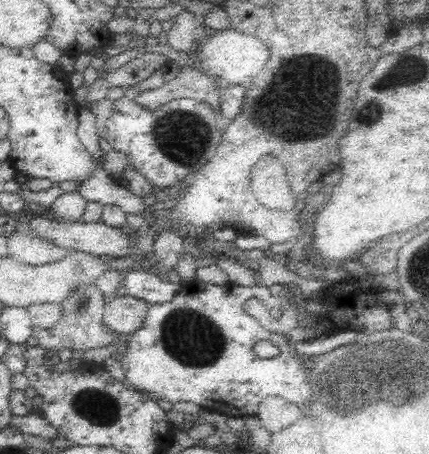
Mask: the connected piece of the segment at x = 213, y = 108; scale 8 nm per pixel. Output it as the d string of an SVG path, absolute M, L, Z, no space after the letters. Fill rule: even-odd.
M198 65L180 68L180 72L170 78L168 83L157 89L140 93L135 100L152 110L175 97L193 97L196 100L203 100L207 111L219 117L219 91L215 88L215 81L205 75Z

